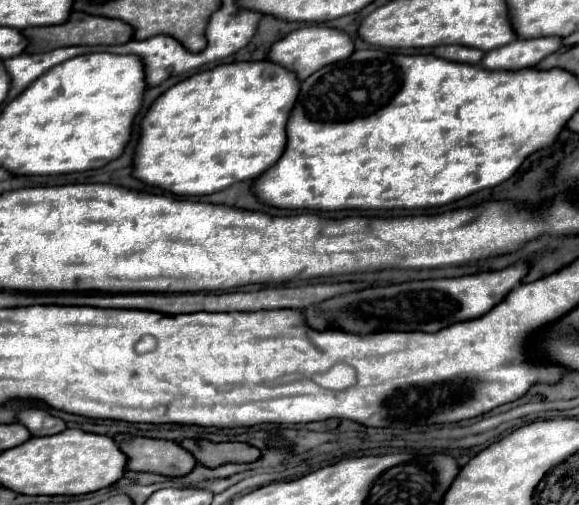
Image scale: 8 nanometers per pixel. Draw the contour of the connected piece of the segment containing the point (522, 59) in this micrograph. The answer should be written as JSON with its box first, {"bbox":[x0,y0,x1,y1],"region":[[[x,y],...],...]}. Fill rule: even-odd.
{"bbox":[480,38,560,70],"region":[[[516,38],[508,46],[490,50],[484,54],[480,66],[486,70],[522,70],[536,66],[542,58],[556,52],[560,48],[560,38],[534,38],[522,40]]]}

